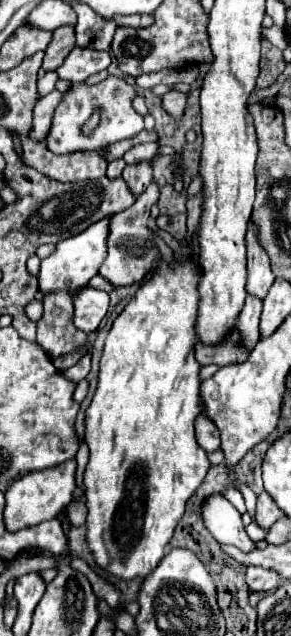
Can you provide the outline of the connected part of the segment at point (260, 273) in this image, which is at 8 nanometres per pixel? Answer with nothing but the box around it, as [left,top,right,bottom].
[247,220,275,298]

